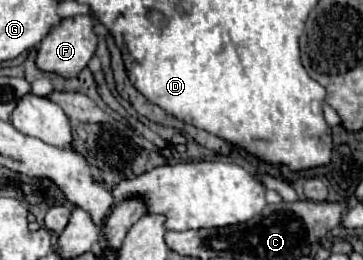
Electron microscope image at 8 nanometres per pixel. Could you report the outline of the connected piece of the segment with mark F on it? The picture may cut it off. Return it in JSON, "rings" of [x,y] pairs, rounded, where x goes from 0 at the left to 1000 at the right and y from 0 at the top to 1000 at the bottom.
{"rings":[[[248,62],[176,69],[110,162],[110,185],[105,185],[105,208],[99,208],[99,254],[116,277],[143,277],[143,285],[160,285],[171,300],[204,300],[204,292],[220,285],[226,262],[237,262],[242,231],[259,215],[264,162],[270,154],[264,154],[264,131],[253,115],[253,69]]]}

